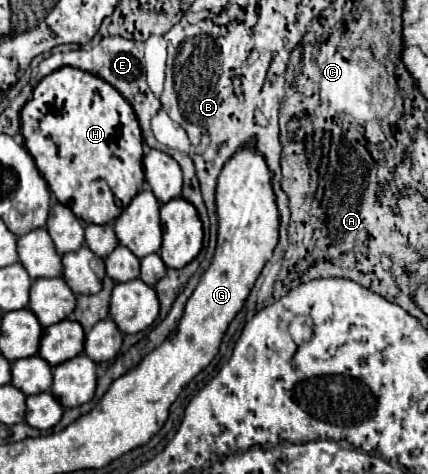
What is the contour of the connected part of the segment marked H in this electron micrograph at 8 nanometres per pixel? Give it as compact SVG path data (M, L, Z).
M65 66L45 76L21 112L21 134L53 196L87 224L113 222L143 190L143 136L131 104L103 78Z

